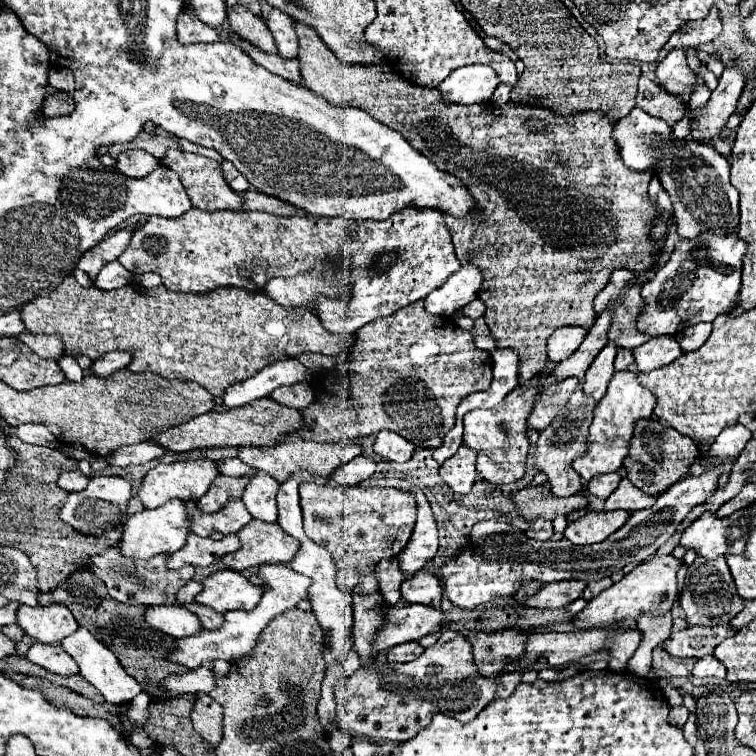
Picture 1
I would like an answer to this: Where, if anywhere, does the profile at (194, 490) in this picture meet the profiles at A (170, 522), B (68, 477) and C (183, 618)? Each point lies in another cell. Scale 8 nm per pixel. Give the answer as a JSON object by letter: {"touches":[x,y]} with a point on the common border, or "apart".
{"A":{"touches":[166,502]},"B":"apart","C":"apart"}

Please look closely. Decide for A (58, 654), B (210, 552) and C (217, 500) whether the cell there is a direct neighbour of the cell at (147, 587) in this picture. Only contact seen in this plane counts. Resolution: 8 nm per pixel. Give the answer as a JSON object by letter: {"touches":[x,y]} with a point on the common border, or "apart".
{"A":"apart","B":{"touches":[177,568]},"C":"apart"}

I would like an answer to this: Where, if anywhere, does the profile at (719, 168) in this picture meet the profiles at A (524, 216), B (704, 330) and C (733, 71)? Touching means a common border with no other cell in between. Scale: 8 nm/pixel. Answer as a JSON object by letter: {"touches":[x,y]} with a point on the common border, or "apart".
{"A":{"touches":[620,155]},"B":"apart","C":{"touches":[699,140]}}

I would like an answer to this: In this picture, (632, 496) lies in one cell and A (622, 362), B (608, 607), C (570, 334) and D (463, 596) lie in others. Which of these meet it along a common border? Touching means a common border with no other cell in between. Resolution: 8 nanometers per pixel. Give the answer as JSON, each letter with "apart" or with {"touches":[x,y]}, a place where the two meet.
{"A":"apart","B":"apart","C":"apart","D":{"touches":[646,507]}}

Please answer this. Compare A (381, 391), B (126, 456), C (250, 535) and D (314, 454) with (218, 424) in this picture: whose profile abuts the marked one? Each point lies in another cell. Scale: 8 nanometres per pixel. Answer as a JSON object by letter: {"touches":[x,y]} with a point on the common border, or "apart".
{"A":{"touches":[297,428]},"B":{"touches":[158,444]},"C":"apart","D":{"touches":[263,445]}}

